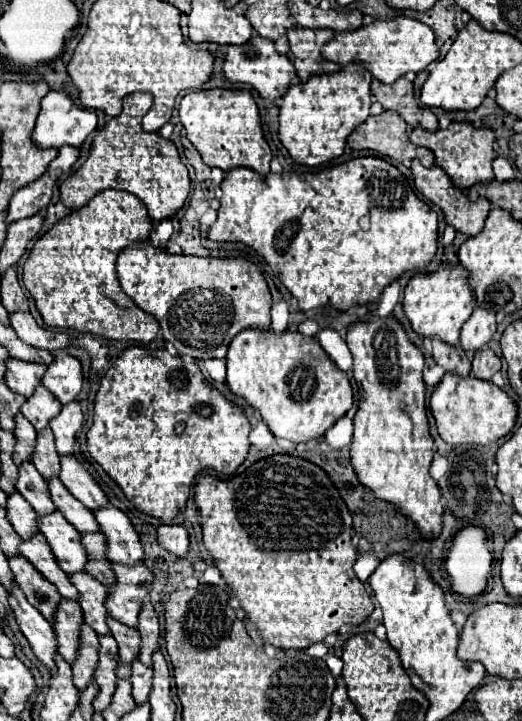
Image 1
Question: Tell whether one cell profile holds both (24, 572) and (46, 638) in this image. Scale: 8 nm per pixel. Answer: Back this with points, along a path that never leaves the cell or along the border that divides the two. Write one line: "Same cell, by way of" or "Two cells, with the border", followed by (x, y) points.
Two cells, with the border (18, 587), (23, 591), (27, 600), (53, 625)

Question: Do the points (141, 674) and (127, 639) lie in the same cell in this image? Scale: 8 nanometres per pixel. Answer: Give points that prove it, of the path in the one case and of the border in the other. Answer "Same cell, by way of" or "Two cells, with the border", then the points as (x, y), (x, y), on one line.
Two cells, with the border (130, 681), (134, 661), (137, 661), (139, 659)

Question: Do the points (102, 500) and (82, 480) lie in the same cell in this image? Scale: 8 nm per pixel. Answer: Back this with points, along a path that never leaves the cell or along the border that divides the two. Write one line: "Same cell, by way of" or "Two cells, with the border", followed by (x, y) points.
Same cell, by way of (95, 493)

